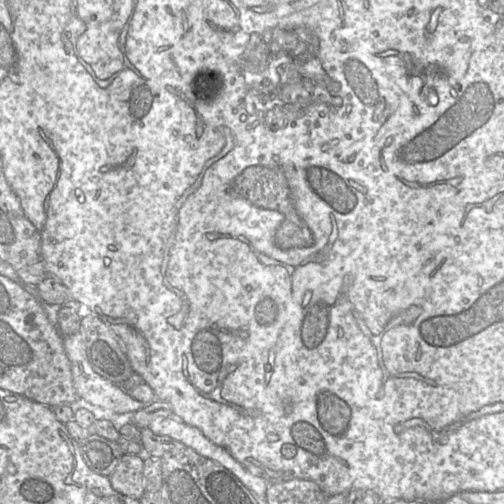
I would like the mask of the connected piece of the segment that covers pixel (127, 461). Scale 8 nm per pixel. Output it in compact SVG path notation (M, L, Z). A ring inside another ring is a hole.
M123 455L108 477L111 487L122 495L139 500L145 492L143 468L142 457Z

